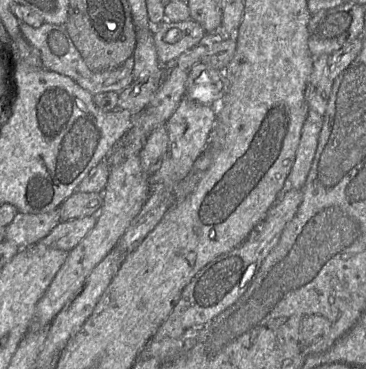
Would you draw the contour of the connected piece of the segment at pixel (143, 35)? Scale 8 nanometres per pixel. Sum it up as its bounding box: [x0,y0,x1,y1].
[133,30,166,80]

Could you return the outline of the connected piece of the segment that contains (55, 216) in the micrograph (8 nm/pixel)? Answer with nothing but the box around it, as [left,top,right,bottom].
[5,207,61,248]

